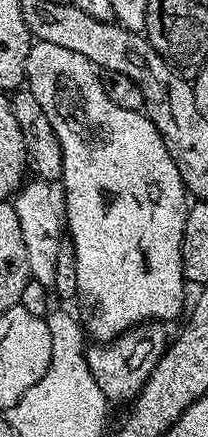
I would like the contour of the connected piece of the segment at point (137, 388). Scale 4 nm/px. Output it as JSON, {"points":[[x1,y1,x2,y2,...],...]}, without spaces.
{"points":[[160,322,141,324,135,331,123,332,121,336,105,344,93,343,87,349,90,372,108,402,114,400,131,402,140,395,145,382,168,350,170,335,168,336,164,328,167,327]]}

